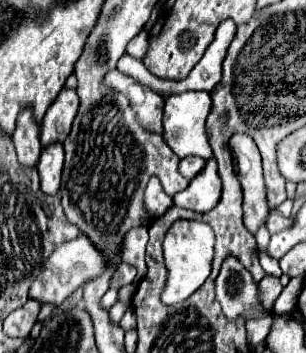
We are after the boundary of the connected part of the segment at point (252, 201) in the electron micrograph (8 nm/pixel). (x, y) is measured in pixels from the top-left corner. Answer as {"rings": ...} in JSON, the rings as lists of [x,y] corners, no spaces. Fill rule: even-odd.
{"rings":[[[248,135],[230,137],[230,149],[236,157],[238,177],[244,193],[244,225],[250,233],[256,233],[262,225],[266,225],[266,217],[270,211],[266,203],[260,153]]]}

